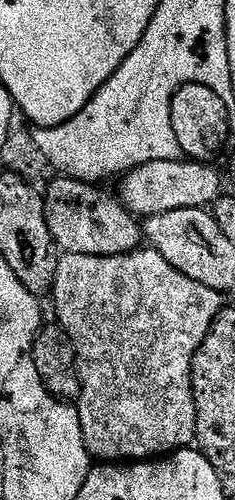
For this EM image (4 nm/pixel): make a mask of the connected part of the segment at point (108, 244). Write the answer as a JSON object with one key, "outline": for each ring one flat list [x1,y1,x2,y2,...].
{"outline":[[56,176,43,191,46,224,57,247,66,254,82,256,118,256,139,250,142,226,137,215,131,214,123,202,112,198,97,185,79,182,76,178]]}

